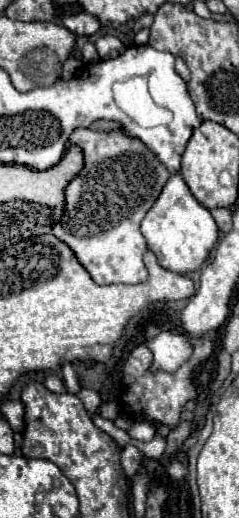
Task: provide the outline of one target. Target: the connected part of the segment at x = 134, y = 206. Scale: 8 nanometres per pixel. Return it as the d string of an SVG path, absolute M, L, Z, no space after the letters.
M76 129L70 135L70 141L84 151L84 171L76 175L64 189L64 215L52 227L52 235L66 243L80 265L90 273L90 277L98 285L114 285L114 283L142 283L146 281L146 267L142 263L144 253L148 251L146 239L140 233L140 223L144 215L150 211L166 181L172 177L170 171L158 161L158 157L136 137L126 135L122 129L118 131L94 131L94 129Z

